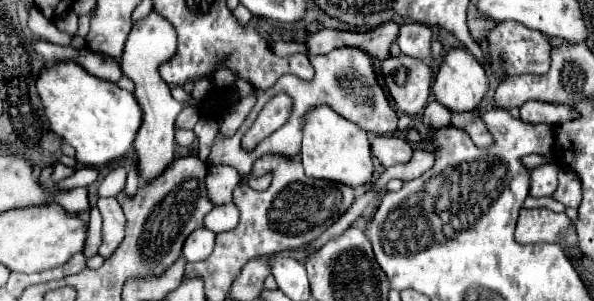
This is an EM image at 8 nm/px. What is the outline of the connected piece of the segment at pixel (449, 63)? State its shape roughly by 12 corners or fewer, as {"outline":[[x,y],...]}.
{"outline":[[451,49],[433,83],[453,113],[475,111],[489,77],[465,49]]}

